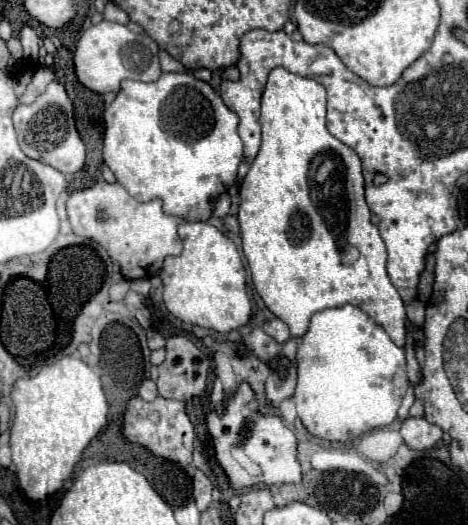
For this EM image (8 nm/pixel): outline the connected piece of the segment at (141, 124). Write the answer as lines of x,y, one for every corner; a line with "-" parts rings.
161,74
159,80
155,82
139,82
139,80
125,80
121,82
121,92
117,94
117,98
105,108
103,112
103,120
105,120
105,140
103,140
103,160
109,166
109,170
115,174
117,182
121,182
121,186
125,186
125,190
129,190
129,194
133,194
133,198
137,198
139,202
149,202
149,200
163,200
163,210
165,214
171,216
181,216
187,220
209,220
211,218
211,200
223,192
227,192
227,188
235,182
237,178
237,166
243,160
243,142
237,134
237,124
239,118
235,112
231,112
221,96
207,84
197,80
193,74

